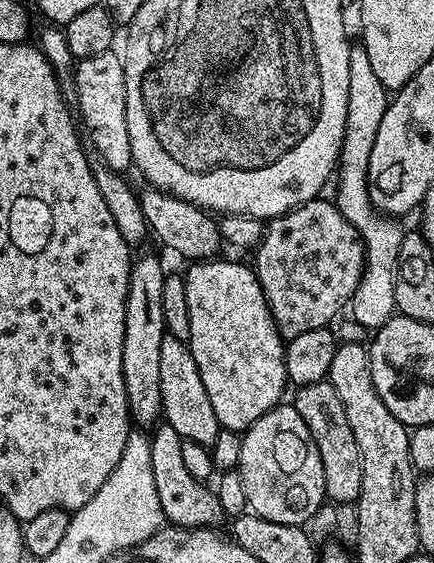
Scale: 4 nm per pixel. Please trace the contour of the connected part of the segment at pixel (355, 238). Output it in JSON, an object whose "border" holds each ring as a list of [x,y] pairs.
{"border":[[[322,199],[309,200],[299,208],[293,208],[282,216],[275,216],[265,225],[262,240],[253,253],[255,256],[254,260],[252,259],[252,267],[264,290],[264,298],[270,308],[274,325],[286,342],[296,338],[296,334],[305,334],[308,330],[333,325],[338,311],[341,308],[343,311],[354,297],[354,291],[357,290],[362,277],[362,268],[366,264],[364,242],[356,226],[352,226],[352,222],[348,222],[348,218],[340,214],[337,203],[330,201],[329,204]]]}

